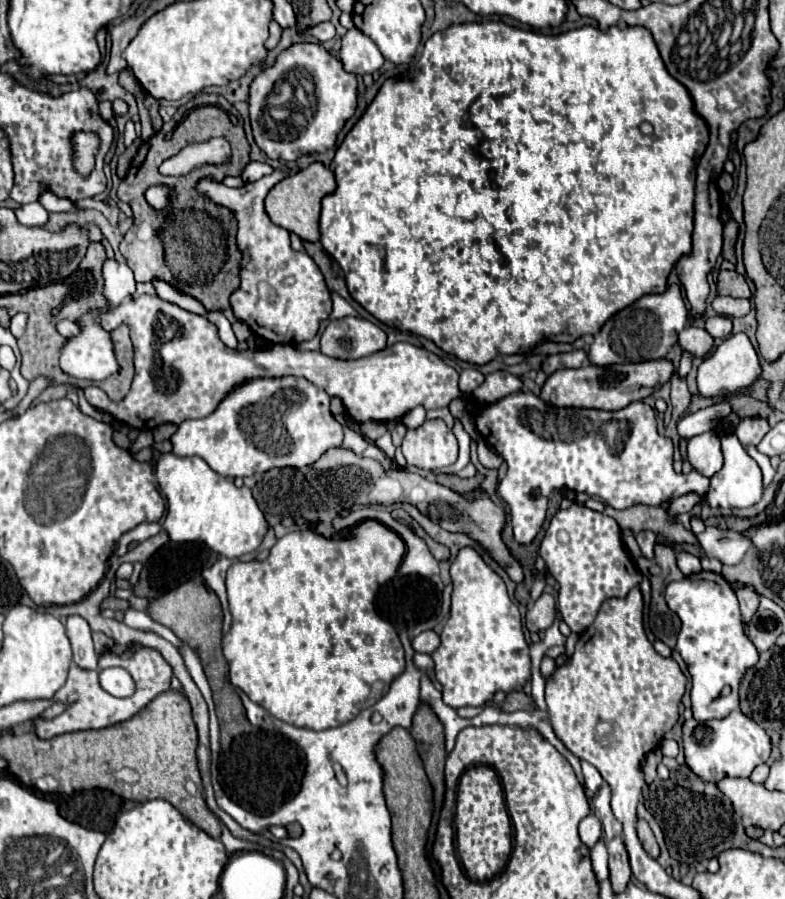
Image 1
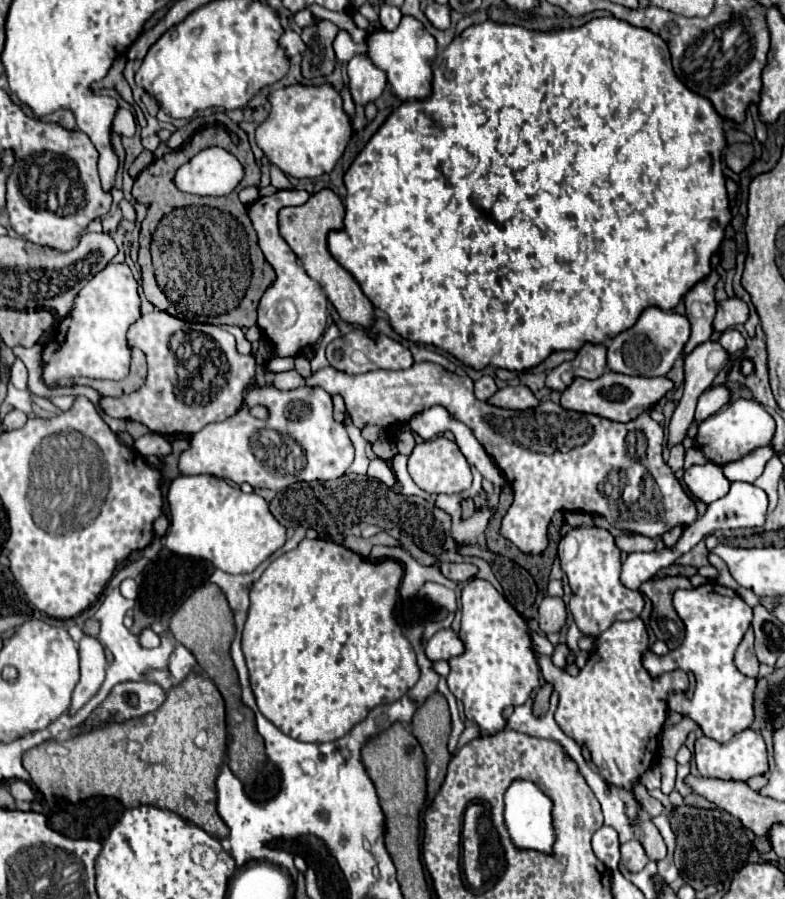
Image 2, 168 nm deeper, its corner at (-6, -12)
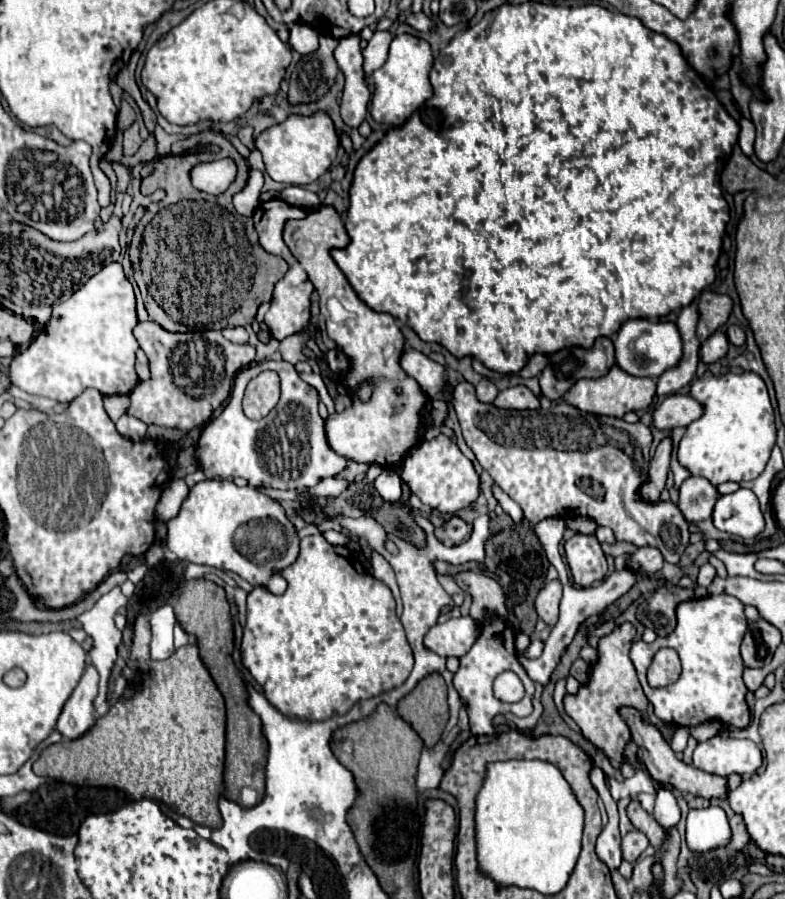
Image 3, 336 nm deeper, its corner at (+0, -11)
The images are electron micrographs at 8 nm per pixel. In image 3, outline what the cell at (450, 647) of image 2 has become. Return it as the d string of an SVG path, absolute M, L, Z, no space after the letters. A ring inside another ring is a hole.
M471 617L437 623L425 635L425 645L441 657L463 657L479 637L479 625Z

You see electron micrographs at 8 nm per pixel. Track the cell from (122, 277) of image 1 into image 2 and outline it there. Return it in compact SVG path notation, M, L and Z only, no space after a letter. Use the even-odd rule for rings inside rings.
M109 262L97 272L75 298L73 310L57 326L55 338L43 348L43 380L55 386L59 378L93 378L93 380L123 380L129 374L129 356L125 332L139 318L137 280L127 264Z

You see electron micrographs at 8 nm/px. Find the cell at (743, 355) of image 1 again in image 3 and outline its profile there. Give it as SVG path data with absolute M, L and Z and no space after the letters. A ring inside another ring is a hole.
M667 395L661 405L653 411L653 425L661 431L675 427L687 427L691 421L701 417L701 405L689 395Z

